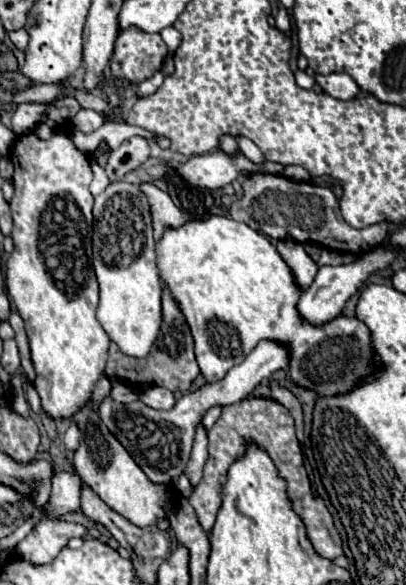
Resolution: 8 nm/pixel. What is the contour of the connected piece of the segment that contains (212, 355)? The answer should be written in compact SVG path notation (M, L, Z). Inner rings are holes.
M209 217L205 221L185 223L181 229L167 229L157 243L157 267L161 279L169 285L173 297L181 305L195 339L195 357L203 377L213 383L239 365L259 341L269 339L287 347L289 351L289 379L291 383L311 389L317 397L335 397L351 393L363 379L375 375L381 367L375 363L375 349L371 331L357 317L345 313L323 325L311 325L297 311L297 301L303 289L297 285L291 267L259 231L231 217Z

